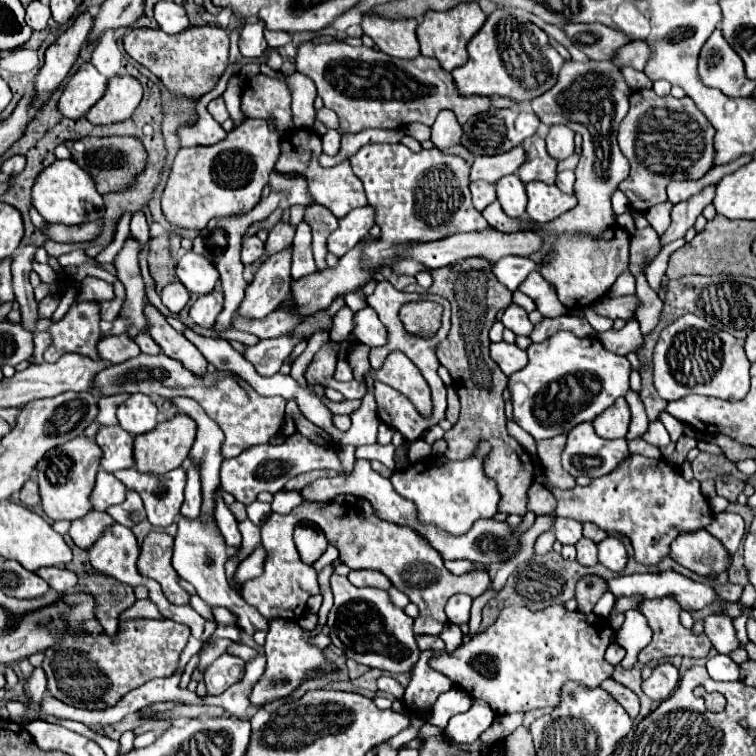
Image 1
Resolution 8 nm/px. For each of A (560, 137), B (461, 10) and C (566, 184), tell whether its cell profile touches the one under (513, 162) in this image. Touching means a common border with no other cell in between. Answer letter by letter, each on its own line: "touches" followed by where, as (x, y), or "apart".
A: apart
B: apart
C: apart

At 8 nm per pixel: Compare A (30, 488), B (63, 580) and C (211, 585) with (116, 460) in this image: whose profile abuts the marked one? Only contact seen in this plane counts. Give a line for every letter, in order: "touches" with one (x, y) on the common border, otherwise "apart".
A: apart
B: apart
C: apart

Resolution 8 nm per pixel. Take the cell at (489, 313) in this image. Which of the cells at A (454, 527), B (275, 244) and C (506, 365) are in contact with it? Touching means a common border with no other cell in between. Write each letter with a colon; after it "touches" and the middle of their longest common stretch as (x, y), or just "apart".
A: touches (482, 468)
B: apart
C: touches (495, 361)

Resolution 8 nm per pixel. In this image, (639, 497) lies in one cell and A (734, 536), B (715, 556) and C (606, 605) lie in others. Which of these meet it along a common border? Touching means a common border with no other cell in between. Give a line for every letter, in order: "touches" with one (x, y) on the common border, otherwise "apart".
A: touches (709, 523)
B: touches (679, 535)
C: apart

